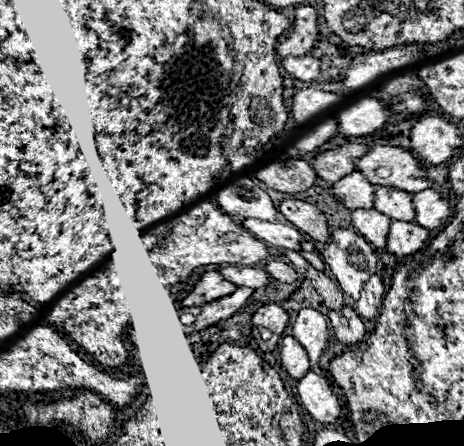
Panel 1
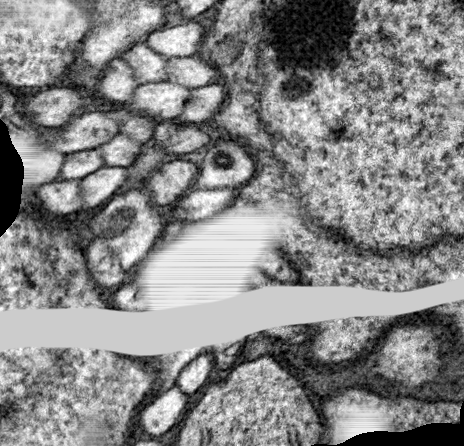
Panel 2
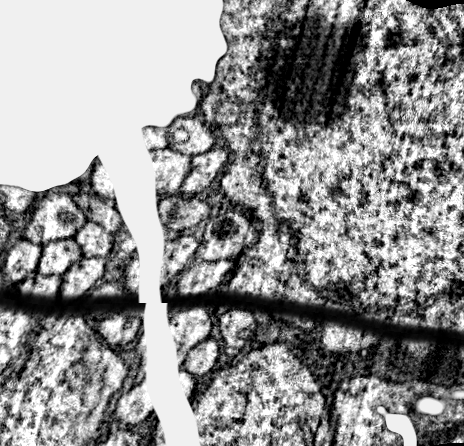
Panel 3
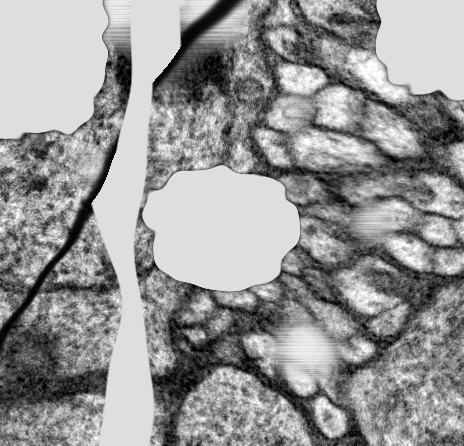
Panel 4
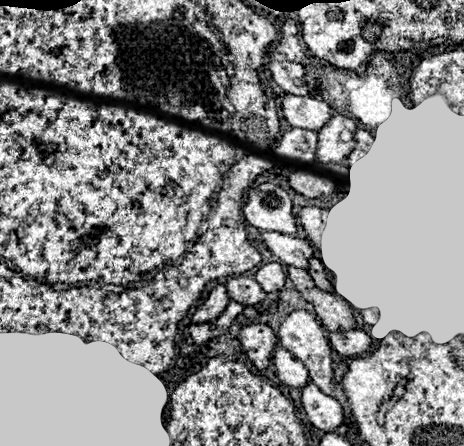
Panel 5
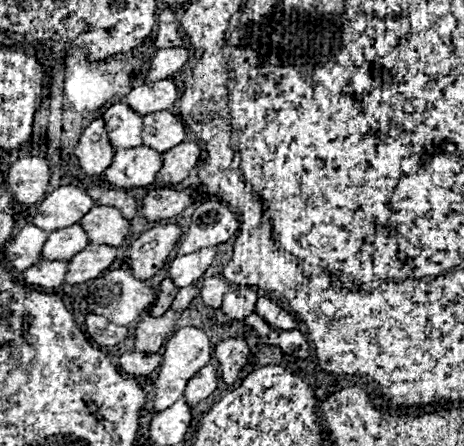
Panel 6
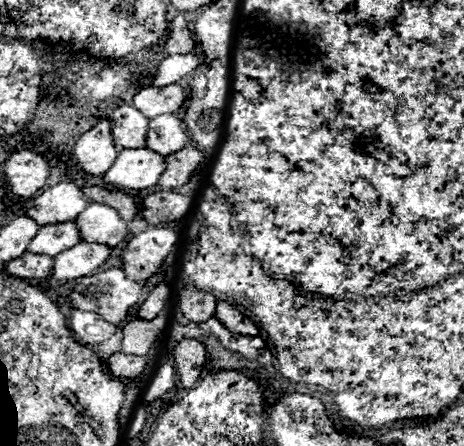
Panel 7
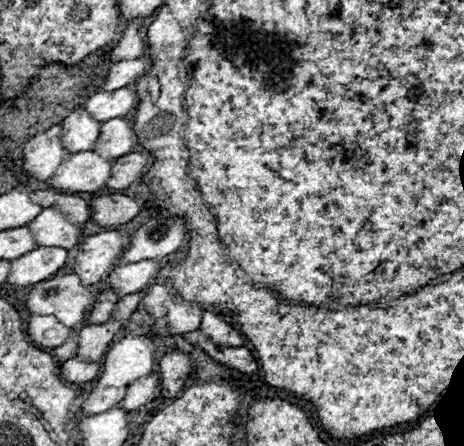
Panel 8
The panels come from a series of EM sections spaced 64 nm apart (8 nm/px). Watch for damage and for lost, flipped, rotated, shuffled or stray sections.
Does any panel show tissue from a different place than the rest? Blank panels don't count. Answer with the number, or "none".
none

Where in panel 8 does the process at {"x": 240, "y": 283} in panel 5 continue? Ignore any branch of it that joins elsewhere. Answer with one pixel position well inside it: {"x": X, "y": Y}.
{"x": 182, "y": 318}

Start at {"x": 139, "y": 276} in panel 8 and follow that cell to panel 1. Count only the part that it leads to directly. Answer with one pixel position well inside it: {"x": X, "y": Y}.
{"x": 282, "y": 236}

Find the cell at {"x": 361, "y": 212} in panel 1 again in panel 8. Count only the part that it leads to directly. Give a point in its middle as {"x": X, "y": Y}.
{"x": 37, "y": 266}

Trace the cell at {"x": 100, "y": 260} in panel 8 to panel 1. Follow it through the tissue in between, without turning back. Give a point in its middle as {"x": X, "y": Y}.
{"x": 304, "y": 217}

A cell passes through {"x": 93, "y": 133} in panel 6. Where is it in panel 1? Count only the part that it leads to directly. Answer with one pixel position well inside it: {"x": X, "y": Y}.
{"x": 360, "y": 115}

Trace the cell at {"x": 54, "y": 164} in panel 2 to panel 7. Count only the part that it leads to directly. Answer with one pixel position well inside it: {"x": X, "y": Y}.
{"x": 6, "y": 244}

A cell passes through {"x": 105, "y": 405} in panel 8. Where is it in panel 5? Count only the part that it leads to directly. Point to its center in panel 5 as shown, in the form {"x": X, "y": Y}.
{"x": 301, "y": 334}

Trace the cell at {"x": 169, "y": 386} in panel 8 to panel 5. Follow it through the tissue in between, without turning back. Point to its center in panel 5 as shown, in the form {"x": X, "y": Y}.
{"x": 258, "y": 340}

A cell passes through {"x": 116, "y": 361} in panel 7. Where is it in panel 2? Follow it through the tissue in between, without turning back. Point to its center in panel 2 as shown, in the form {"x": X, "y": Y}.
{"x": 133, "y": 299}

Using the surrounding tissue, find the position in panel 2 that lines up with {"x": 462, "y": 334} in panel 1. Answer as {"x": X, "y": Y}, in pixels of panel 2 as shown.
{"x": 9, "y": 289}

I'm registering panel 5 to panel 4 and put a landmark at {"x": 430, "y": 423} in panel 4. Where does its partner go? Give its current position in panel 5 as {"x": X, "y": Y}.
{"x": 426, "y": 419}

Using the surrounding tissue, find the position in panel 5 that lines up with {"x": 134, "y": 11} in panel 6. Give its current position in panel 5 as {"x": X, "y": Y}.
{"x": 323, "y": 24}

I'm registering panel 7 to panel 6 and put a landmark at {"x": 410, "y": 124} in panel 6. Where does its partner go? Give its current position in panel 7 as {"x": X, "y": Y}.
{"x": 394, "y": 139}

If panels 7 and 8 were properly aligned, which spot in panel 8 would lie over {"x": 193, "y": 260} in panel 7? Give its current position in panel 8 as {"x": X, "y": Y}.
{"x": 183, "y": 270}

